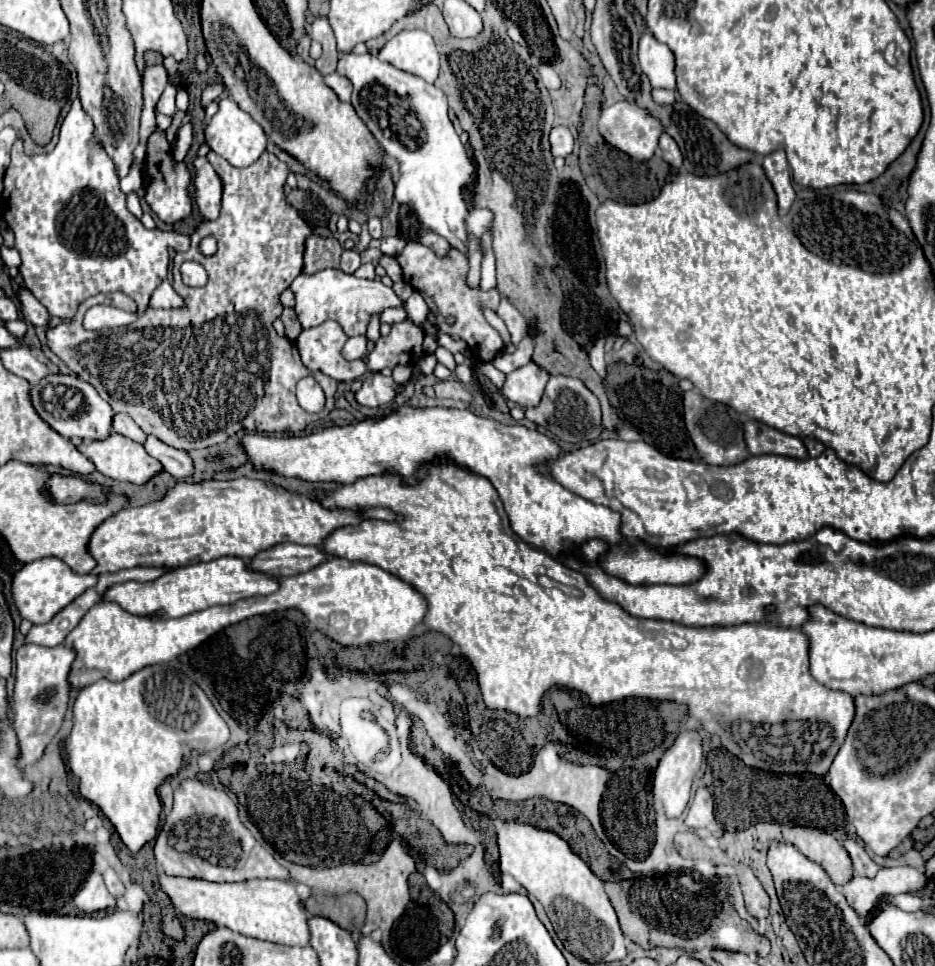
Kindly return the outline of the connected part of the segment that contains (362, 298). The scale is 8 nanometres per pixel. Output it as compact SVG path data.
M332 268L316 272L312 276L300 274L292 282L290 290L296 296L294 310L298 314L298 320L300 320L302 328L318 326L324 320L336 320L348 336L366 334L366 326L368 326L368 320L370 320L372 314L384 312L386 308L402 304L398 300L398 296L394 294L394 290L384 286L378 278L376 280L360 280L356 276L344 274L342 270L332 270Z

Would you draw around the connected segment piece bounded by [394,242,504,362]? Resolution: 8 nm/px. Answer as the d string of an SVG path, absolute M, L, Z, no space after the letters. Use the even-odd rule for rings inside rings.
M408 242L398 254L394 254L394 258L398 260L398 264L404 270L404 280L414 286L416 290L426 292L432 300L434 300L434 308L428 314L428 320L432 326L436 326L438 332L444 334L458 334L468 348L472 350L472 354L482 360L482 362L492 362L496 354L502 352L504 342L500 340L500 334L486 322L482 308L492 308L496 310L498 302L500 302L500 294L498 290L490 290L490 292L482 292L480 288L472 290L466 286L466 274L468 274L468 258L458 252L458 250L450 250L450 254L446 258L438 258L432 250L428 248L418 248L418 242ZM436 314L442 316L456 316L456 324L448 326L448 324L438 324L436 322Z

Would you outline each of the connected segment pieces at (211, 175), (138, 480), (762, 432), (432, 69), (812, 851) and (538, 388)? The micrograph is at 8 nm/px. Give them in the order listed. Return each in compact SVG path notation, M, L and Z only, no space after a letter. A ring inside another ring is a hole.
M196 156L194 160L194 200L200 210L200 216L204 220L216 220L220 214L220 204L222 204L222 182L212 164Z
M112 432L102 442L78 444L78 450L86 454L104 476L124 480L132 484L148 484L154 476L164 472L164 466L152 458L142 444Z
M746 422L744 436L752 454L780 454L790 458L806 458L806 446L800 438L784 434L760 422Z
M404 30L380 50L378 58L404 72L420 76L426 82L438 78L440 60L432 36L424 30Z
M784 828L784 840L796 846L806 858L820 864L830 880L836 886L844 886L854 876L854 868L850 866L850 856L844 850L842 842L832 834L816 830L816 828Z
M530 362L506 376L502 394L522 408L534 408L540 404L548 378L550 374L546 370Z

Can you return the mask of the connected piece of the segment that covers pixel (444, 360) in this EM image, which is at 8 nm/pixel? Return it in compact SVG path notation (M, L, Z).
M438 346L438 348L436 348L436 352L434 352L434 356L436 356L436 358L438 358L438 362L440 362L440 364L444 364L448 370L454 370L454 368L456 368L456 362L454 362L452 352L448 352L446 348Z

